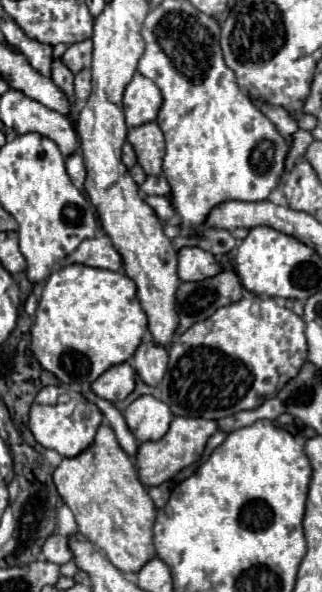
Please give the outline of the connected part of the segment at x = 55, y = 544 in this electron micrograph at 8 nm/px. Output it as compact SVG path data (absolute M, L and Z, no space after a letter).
M52 534L50 538L46 538L44 546L42 546L42 554L48 562L54 564L66 564L72 558L72 550L70 550L70 538L68 536L60 536L60 534Z

